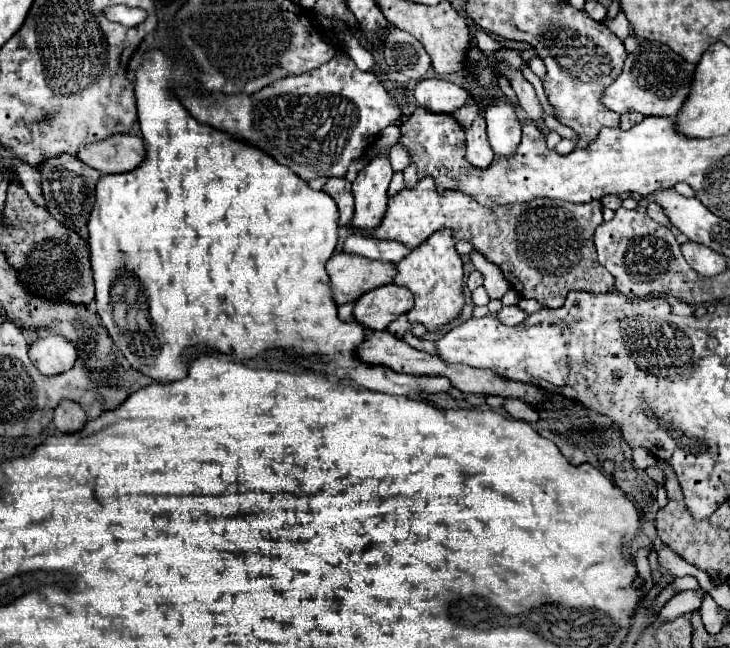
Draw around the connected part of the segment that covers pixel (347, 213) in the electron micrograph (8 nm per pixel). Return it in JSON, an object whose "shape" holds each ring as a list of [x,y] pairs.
{"shape":[[[327,179],[323,185],[323,191],[337,203],[341,213],[341,227],[347,227],[353,219],[353,195],[351,195],[351,183],[347,179]]]}

